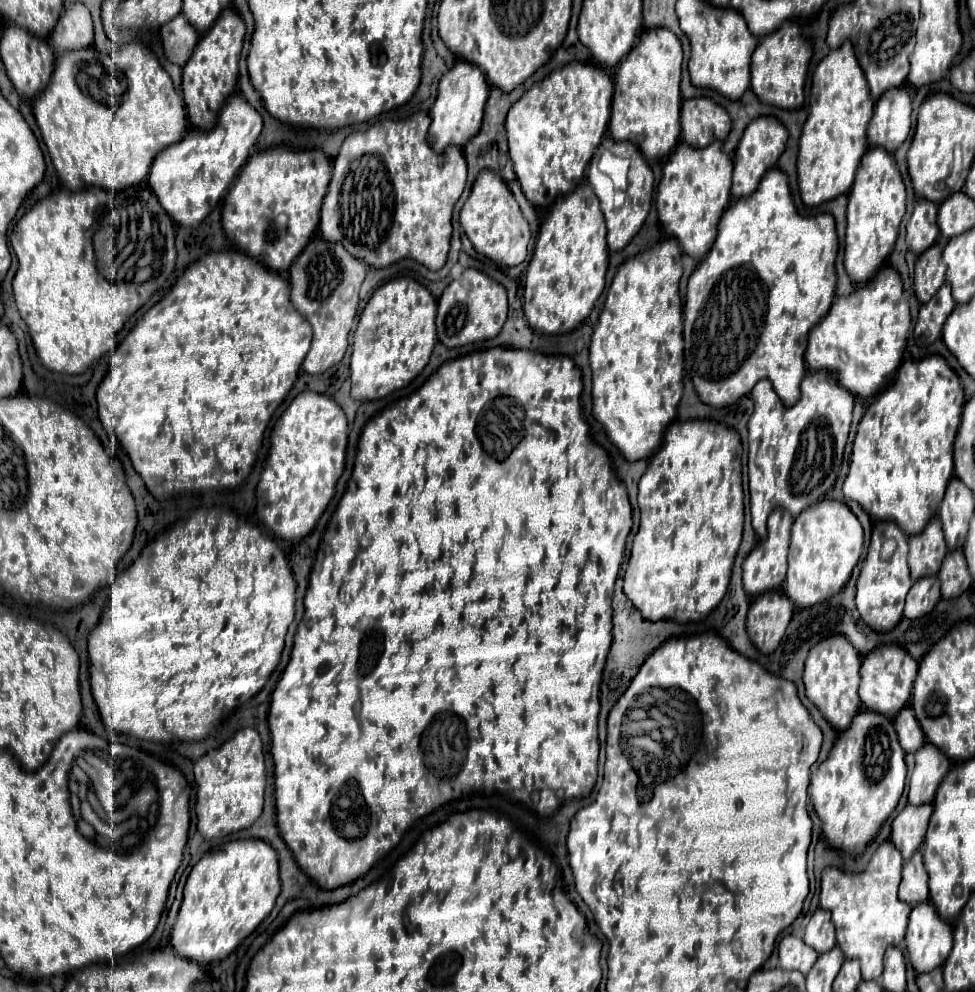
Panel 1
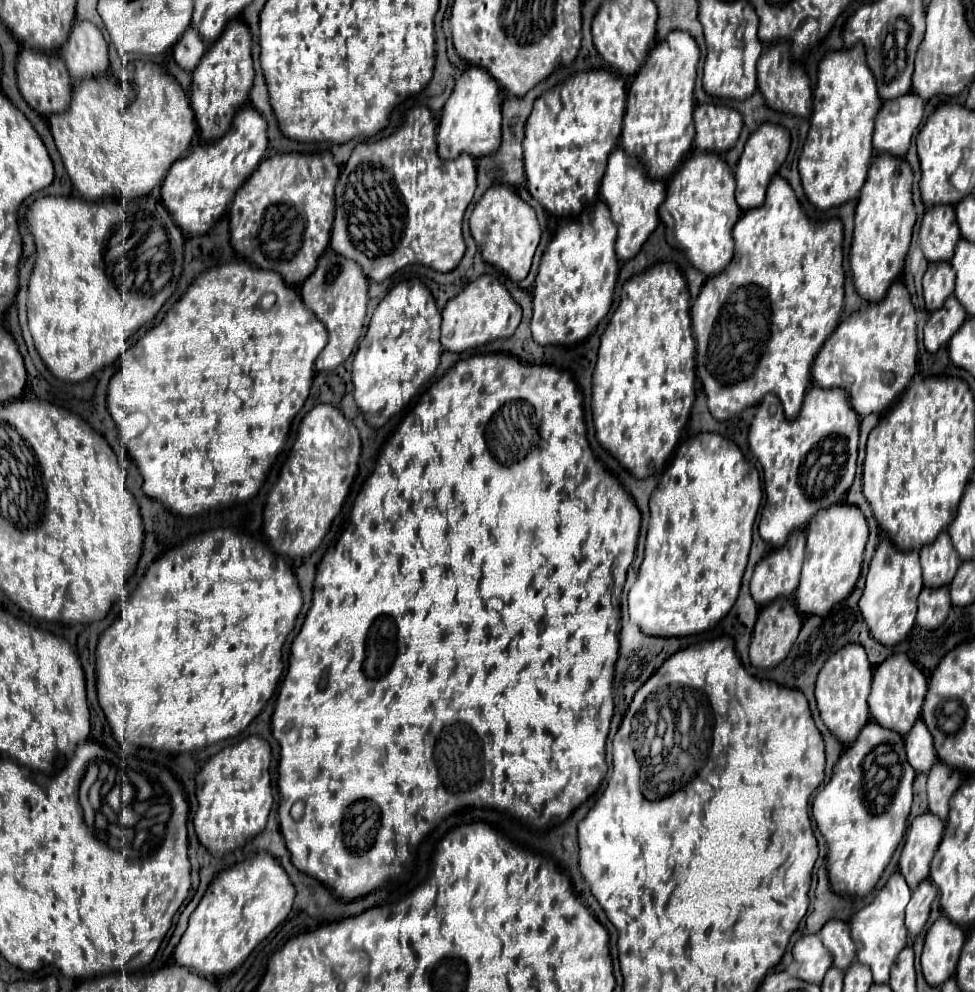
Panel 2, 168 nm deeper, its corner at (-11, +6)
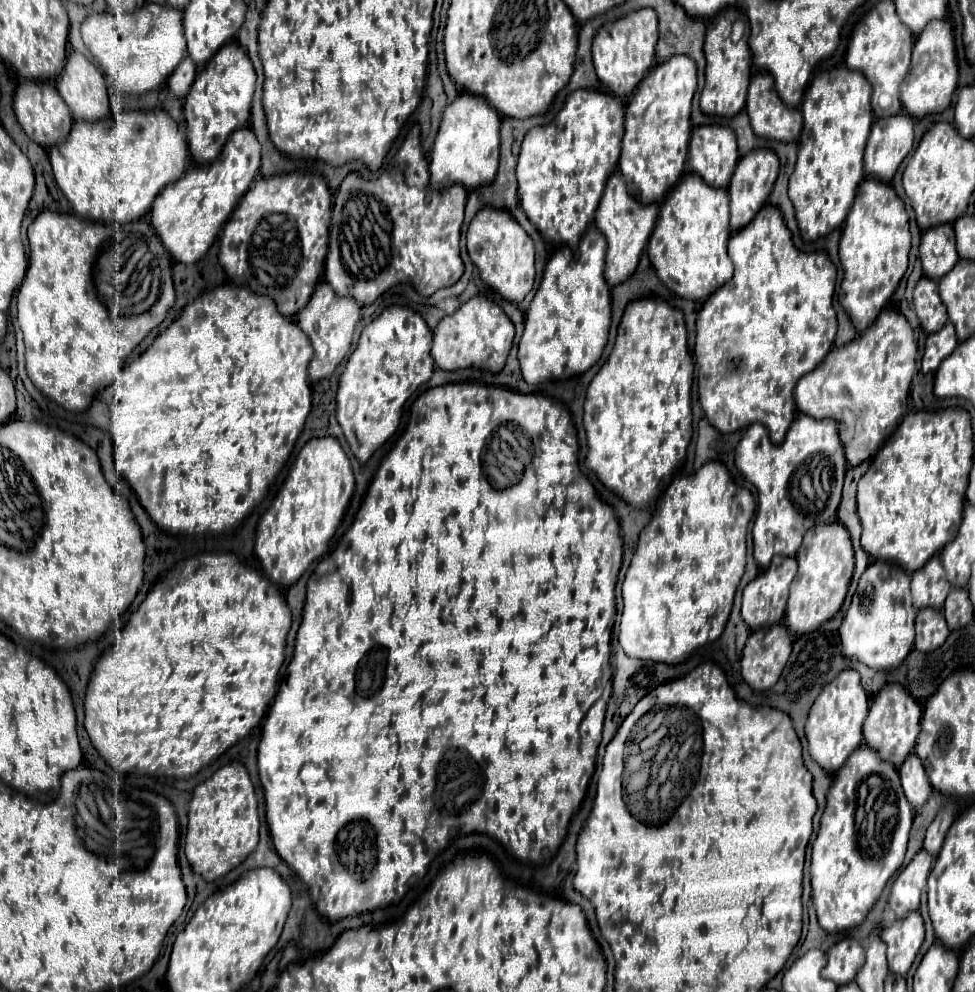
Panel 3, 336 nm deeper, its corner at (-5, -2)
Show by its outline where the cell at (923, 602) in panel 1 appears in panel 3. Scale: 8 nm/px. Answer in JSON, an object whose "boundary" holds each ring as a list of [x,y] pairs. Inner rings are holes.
{"boundary":[[[919,610],[915,620],[915,648],[921,652],[931,652],[939,648],[949,636],[949,626],[945,626],[945,616],[941,610]]]}

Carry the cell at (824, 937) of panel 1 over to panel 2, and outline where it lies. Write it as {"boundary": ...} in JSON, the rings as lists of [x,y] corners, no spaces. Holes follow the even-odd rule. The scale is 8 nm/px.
{"boundary":[[[829,920],[821,930],[823,946],[833,954],[833,964],[839,970],[847,970],[855,962],[855,954],[859,944],[851,938],[851,930],[845,922]]]}

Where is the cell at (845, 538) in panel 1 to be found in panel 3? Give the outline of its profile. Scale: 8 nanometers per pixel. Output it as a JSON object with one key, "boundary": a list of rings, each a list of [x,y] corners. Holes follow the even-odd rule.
{"boundary":[[[841,522],[813,526],[803,536],[803,544],[797,550],[797,562],[799,570],[787,602],[787,626],[795,634],[805,634],[833,618],[843,606],[853,576],[853,546],[849,532]]]}

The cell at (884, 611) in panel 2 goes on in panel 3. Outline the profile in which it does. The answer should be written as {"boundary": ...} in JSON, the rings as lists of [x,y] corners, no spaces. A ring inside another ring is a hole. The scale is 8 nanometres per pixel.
{"boundary":[[[875,560],[869,564],[869,570],[865,570],[865,574],[859,578],[857,594],[853,596],[851,608],[847,610],[847,616],[839,630],[845,656],[857,658],[859,662],[873,670],[891,670],[903,662],[903,658],[913,648],[915,640],[913,622],[917,614],[911,602],[909,582],[911,576],[891,562]],[[869,586],[871,586],[871,594],[867,596],[869,606],[865,606],[865,592]],[[897,620],[901,624],[895,624]]]}

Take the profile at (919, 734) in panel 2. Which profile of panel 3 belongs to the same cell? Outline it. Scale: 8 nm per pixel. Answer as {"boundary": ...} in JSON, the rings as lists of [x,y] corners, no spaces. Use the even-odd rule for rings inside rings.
{"boundary":[[[915,752],[909,754],[909,758],[901,764],[899,774],[901,774],[901,784],[903,784],[903,790],[905,790],[909,804],[911,806],[925,804],[933,788],[929,786],[925,766],[921,766],[921,758],[917,758]]]}

